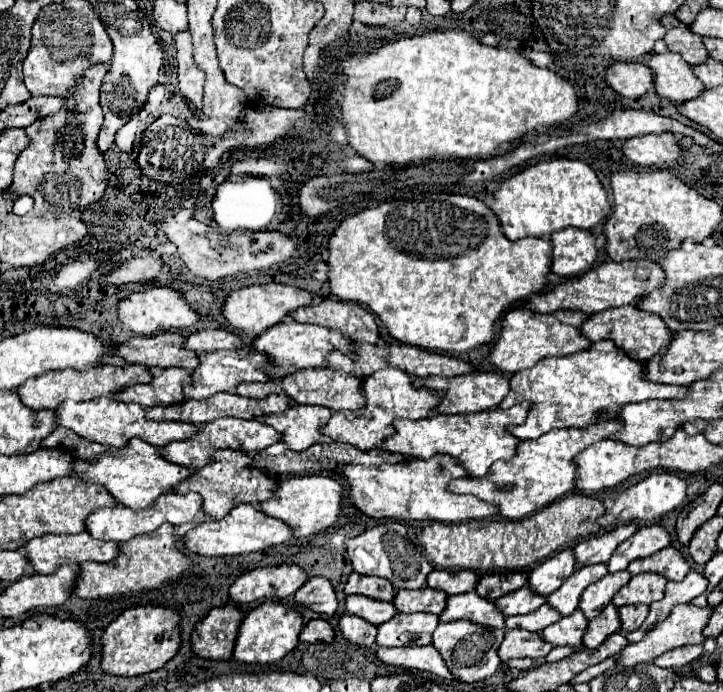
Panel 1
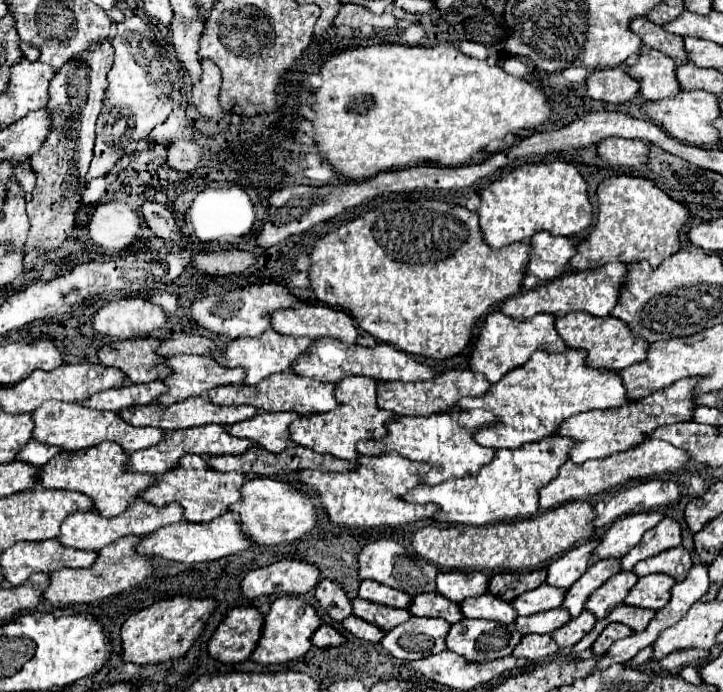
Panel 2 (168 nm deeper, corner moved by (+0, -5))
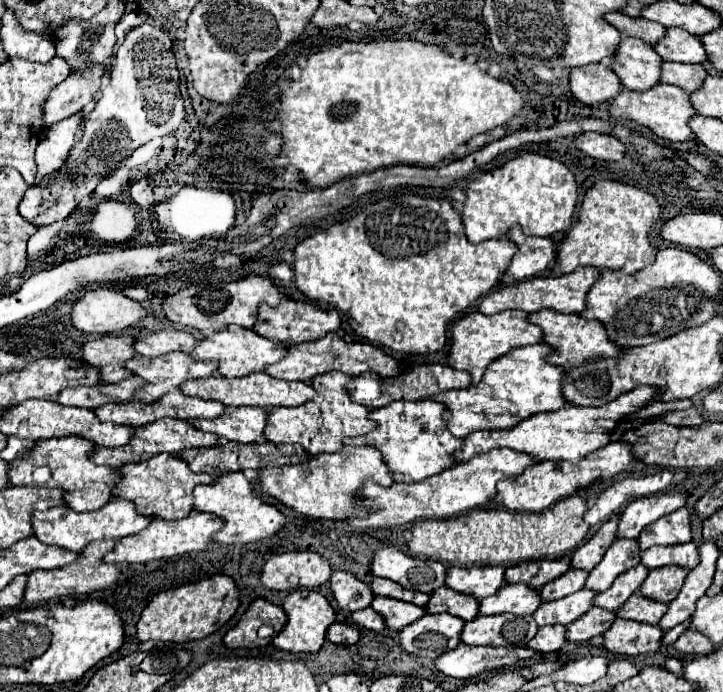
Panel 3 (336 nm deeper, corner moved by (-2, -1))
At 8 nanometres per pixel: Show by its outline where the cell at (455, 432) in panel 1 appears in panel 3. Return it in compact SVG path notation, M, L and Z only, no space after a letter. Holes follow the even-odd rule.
M394 401L392 405L370 411L370 417L378 421L378 427L362 437L354 437L348 443L352 445L374 445L380 449L388 467L394 469L394 477L398 483L414 483L424 481L456 465L454 453L462 447L462 439L454 437L448 431L448 421L444 415L450 415L448 407L436 401Z

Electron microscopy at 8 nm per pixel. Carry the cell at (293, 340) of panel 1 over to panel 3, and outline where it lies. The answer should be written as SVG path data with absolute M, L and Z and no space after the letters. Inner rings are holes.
M230 325L230 329L224 329L220 333L214 333L212 337L206 337L194 351L192 357L200 361L216 361L220 365L220 373L224 377L244 377L256 371L264 371L266 365L278 363L288 355L288 343L274 343L262 335L258 335L254 329L236 327Z

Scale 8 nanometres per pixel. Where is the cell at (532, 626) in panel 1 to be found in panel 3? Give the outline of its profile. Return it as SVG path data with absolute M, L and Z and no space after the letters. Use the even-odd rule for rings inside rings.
M580 589L564 599L556 599L556 601L548 601L548 603L542 603L536 611L534 611L534 621L538 627L544 627L544 625L554 625L554 623L560 623L560 625L568 625L572 621L576 621L582 613L586 613L594 603L596 593L592 591L586 591L586 589Z

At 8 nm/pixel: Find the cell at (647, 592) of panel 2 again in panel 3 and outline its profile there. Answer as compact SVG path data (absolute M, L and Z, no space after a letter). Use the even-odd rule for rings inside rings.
M672 565L658 567L648 573L646 581L640 587L640 593L644 593L644 597L650 597L654 601L670 603L680 593L686 575L688 575L688 569L682 569L682 567L672 567Z

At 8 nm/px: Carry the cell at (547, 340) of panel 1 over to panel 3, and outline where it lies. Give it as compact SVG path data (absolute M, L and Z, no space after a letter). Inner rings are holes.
M508 309L496 315L484 315L480 311L470 311L462 319L458 319L452 327L452 347L450 347L450 365L454 369L464 369L472 373L472 383L480 383L486 367L502 357L504 353L524 347L524 345L536 345L544 339L544 333L538 325L528 321L526 311Z

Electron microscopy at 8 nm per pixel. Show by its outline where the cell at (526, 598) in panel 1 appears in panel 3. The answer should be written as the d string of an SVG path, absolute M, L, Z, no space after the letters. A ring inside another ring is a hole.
M570 569L568 573L564 573L564 575L556 577L554 581L546 583L540 589L540 597L542 597L542 601L554 601L554 599L566 597L566 595L572 595L572 593L576 593L576 591L580 591L584 587L586 577L588 577L586 571Z

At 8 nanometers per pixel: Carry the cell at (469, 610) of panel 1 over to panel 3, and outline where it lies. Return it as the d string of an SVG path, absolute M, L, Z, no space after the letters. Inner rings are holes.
M524 583L502 585L494 595L484 597L480 601L479 613L481 615L495 615L512 613L512 615L532 615L540 605L540 595L536 589L530 589Z

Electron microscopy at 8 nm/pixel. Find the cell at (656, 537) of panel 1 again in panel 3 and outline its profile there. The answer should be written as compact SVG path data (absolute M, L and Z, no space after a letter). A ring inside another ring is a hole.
M682 507L676 513L656 521L656 525L648 525L648 529L644 529L644 533L638 537L638 547L640 551L646 551L654 545L678 545L688 543L690 539L690 513L686 507Z

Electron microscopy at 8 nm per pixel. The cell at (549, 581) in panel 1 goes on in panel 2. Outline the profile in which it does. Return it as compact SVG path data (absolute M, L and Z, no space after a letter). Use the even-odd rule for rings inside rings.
M588 541L584 545L570 549L556 561L552 561L548 567L546 583L560 587L560 589L570 589L570 585L574 585L586 573L596 545L598 545L598 541Z

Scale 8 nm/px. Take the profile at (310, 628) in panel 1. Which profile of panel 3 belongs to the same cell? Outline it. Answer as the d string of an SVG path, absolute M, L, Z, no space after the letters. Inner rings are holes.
M334 623L326 631L326 639L330 643L338 643L338 645L354 645L358 641L358 635L360 635L358 629L354 625L346 625L346 623Z

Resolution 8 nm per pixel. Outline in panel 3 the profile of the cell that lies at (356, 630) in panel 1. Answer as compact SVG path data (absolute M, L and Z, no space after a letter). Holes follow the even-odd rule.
M370 607L352 613L352 621L358 627L364 627L364 629L370 629L370 631L376 631L376 633L384 629L384 619L378 613L374 613Z

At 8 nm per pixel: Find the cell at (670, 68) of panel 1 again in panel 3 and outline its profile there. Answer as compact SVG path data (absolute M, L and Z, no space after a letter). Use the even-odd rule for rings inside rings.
M626 37L620 43L616 57L618 61L612 69L626 89L646 91L660 83L662 59L652 45L636 37Z

